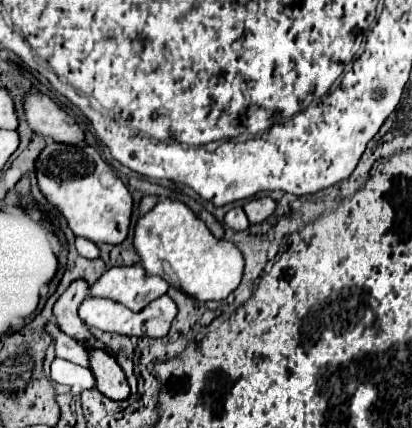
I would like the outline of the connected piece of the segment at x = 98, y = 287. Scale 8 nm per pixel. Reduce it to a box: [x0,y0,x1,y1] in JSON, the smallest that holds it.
[91,265,167,311]

